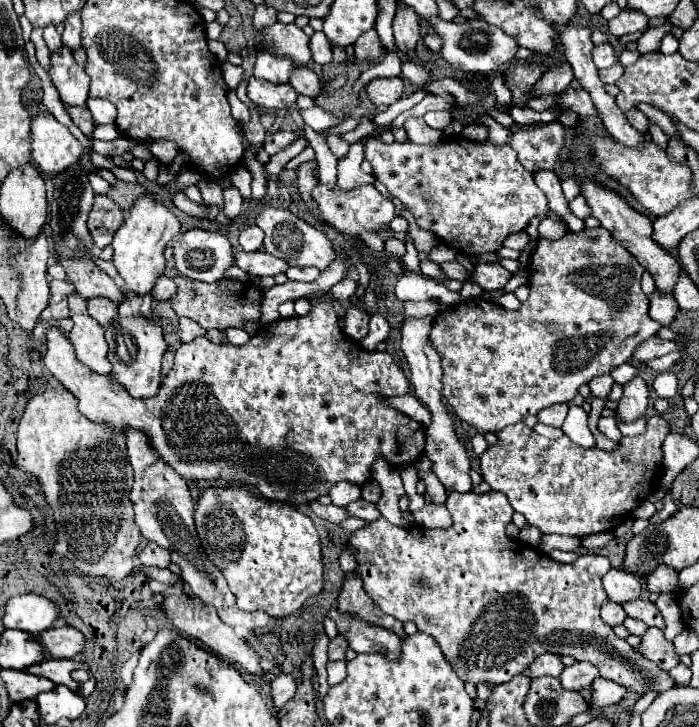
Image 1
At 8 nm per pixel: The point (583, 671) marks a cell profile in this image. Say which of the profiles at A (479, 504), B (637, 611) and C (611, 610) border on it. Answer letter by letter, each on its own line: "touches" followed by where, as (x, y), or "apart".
A: touches (591, 663)
B: apart
C: apart

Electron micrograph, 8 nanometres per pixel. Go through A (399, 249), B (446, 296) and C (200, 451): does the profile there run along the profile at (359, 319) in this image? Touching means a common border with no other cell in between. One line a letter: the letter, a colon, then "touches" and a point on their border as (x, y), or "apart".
A: apart
B: apart
C: touches (349, 336)

